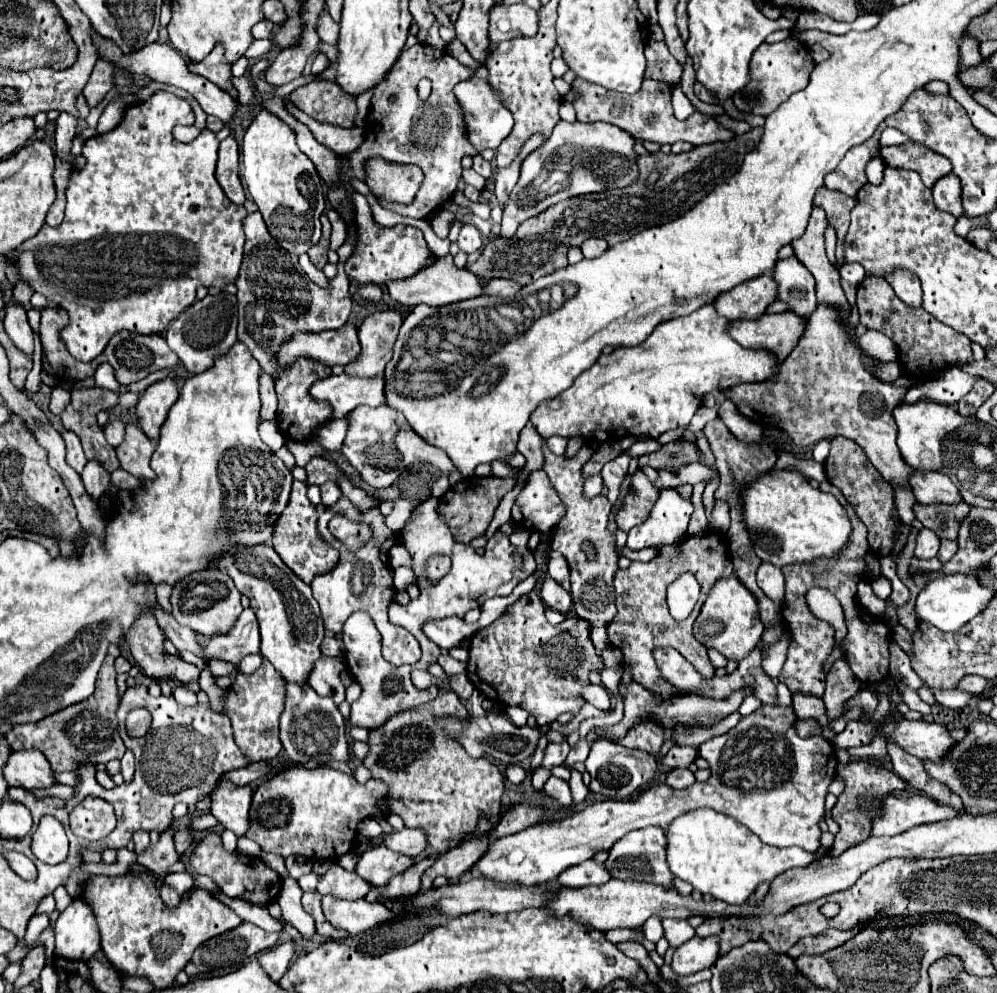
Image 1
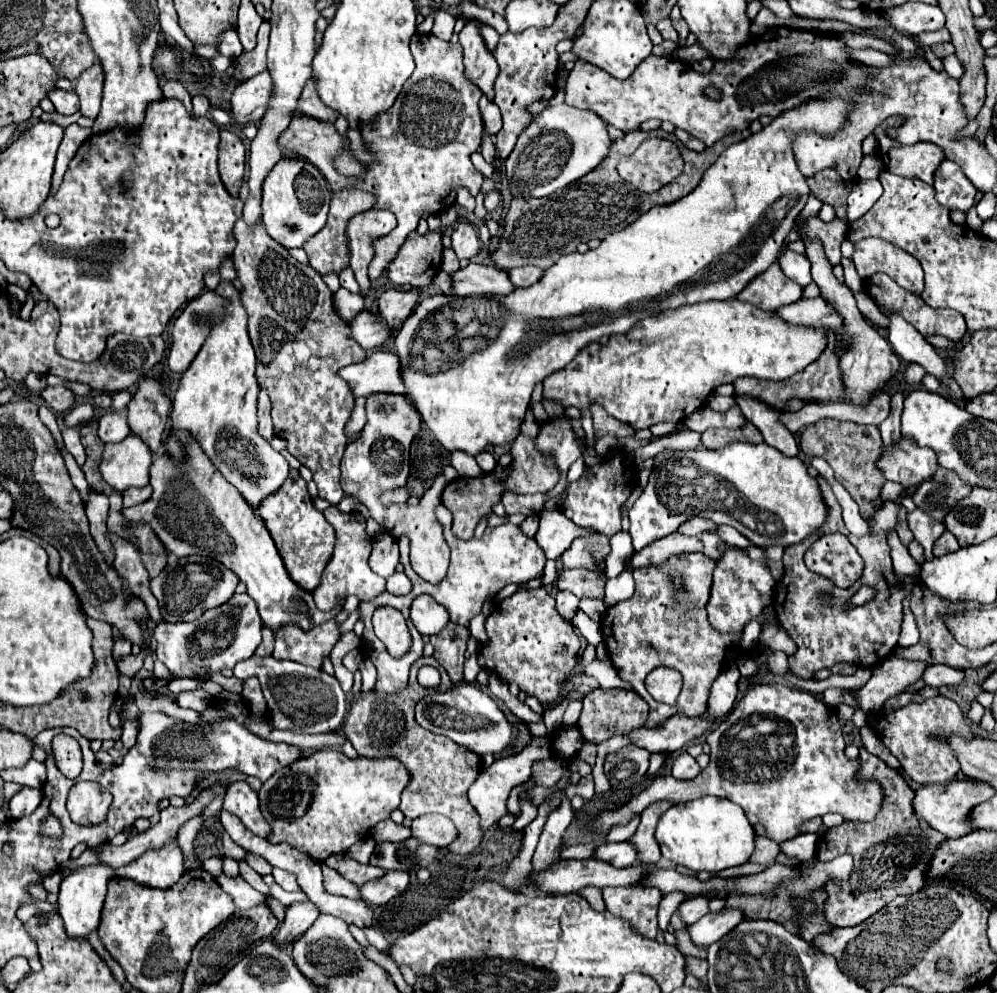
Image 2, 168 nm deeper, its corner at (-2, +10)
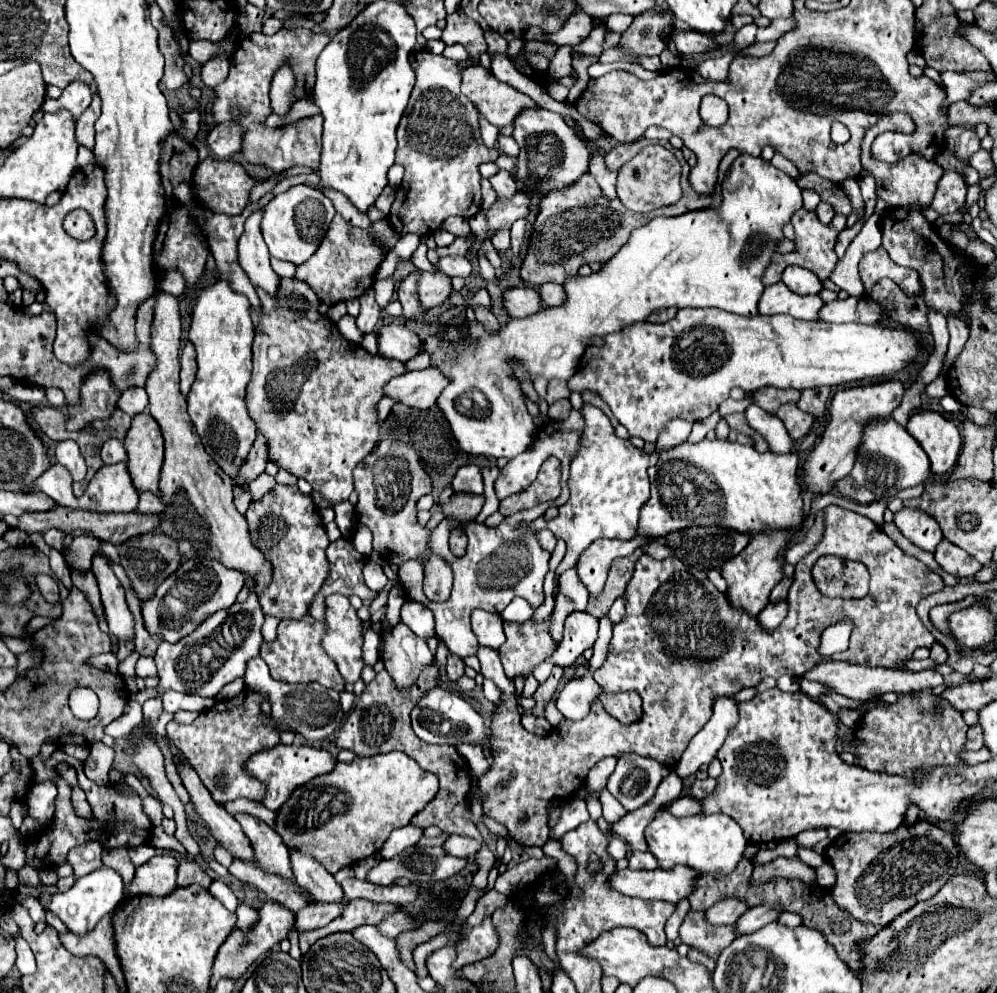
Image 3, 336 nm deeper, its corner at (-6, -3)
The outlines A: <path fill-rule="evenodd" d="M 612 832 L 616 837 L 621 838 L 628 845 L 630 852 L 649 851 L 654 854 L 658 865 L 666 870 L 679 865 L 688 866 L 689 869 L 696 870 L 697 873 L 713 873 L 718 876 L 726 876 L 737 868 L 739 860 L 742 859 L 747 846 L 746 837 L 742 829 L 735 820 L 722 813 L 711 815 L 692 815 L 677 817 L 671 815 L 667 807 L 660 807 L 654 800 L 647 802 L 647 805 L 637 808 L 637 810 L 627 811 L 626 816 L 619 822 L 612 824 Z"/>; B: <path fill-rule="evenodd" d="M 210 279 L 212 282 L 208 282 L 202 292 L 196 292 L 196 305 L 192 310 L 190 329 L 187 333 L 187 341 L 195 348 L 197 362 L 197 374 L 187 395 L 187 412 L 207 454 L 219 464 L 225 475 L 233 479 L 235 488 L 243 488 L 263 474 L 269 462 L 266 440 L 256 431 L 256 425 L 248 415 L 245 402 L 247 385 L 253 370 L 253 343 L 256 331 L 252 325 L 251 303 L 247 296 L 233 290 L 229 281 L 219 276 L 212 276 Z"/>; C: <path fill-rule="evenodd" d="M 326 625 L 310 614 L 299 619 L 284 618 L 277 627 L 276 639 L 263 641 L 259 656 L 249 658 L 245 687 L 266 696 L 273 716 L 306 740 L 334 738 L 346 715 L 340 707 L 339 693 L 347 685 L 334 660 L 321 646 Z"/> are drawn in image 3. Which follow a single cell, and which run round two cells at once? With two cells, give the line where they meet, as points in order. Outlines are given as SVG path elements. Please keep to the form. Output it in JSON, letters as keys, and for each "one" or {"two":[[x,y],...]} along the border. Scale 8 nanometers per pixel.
{"A":{"two":[[661,807],[655,812],[643,830],[647,850]]},"B":{"two":[[258,433],[238,468],[238,475],[233,479]]},"C":{"two":[[259,654],[275,679],[288,683],[314,681],[333,688],[338,693]]}}

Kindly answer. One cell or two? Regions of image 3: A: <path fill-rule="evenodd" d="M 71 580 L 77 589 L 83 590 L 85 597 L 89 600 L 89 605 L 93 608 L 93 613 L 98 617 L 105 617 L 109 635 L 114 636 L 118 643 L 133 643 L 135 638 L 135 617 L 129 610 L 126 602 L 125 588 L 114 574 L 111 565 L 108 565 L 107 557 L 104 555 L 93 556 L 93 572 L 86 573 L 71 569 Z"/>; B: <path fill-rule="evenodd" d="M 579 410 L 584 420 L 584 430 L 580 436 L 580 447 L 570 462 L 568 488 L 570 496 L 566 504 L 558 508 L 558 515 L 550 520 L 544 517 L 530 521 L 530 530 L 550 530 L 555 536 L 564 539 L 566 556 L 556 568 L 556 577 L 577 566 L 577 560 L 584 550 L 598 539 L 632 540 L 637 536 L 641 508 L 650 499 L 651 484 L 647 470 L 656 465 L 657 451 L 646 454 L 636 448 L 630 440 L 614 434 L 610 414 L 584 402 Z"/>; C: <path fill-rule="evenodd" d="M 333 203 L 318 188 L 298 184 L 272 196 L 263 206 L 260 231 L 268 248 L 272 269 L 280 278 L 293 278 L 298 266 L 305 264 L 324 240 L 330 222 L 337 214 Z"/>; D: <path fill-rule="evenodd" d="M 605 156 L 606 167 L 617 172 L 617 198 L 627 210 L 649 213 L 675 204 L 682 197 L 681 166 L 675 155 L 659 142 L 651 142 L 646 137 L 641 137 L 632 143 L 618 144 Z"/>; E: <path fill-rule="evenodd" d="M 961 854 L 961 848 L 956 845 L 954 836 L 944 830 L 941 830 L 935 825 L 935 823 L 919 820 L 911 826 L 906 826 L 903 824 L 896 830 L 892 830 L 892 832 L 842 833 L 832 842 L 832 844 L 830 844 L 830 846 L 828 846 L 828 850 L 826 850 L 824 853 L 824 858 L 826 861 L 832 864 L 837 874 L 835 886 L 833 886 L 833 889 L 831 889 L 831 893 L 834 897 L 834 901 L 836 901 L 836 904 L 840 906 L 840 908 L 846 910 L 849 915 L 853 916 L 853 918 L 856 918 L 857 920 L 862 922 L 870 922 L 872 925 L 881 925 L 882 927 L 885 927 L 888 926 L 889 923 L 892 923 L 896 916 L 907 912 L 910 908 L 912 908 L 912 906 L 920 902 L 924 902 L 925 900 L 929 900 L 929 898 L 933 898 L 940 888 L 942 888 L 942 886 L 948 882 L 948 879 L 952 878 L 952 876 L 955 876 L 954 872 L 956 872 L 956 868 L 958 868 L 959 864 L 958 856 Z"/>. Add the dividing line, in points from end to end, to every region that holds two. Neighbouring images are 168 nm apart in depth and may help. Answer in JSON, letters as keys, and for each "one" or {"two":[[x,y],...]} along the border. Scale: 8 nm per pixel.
{"A":{"two":[[93,572],[99,594],[104,616]]},"B":"one","C":{"two":[[271,257],[291,261],[297,266]]},"D":{"two":[[652,143],[643,147],[617,171]]},"E":"one"}

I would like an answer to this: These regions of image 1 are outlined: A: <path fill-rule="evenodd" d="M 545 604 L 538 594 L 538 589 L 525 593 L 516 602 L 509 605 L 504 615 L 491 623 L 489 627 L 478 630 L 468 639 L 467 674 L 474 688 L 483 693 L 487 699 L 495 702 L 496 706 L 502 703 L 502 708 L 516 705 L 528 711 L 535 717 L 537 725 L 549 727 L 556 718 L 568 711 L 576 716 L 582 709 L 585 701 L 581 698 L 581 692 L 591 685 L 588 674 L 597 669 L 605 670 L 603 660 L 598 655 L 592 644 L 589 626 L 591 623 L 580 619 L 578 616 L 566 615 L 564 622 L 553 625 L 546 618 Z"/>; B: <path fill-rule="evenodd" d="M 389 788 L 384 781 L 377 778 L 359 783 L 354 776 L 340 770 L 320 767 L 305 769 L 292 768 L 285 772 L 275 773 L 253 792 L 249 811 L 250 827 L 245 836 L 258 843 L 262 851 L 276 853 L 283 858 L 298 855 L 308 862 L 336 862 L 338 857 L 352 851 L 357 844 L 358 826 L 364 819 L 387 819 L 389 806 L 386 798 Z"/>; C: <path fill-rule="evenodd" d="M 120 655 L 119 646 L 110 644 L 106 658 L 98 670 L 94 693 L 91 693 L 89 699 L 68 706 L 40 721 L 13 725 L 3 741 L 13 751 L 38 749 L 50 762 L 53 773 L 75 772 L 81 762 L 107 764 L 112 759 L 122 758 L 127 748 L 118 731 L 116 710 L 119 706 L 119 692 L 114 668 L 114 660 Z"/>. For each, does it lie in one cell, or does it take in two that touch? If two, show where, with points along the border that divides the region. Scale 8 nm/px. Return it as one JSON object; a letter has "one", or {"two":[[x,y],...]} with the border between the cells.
{"A":"one","B":"one","C":"one"}

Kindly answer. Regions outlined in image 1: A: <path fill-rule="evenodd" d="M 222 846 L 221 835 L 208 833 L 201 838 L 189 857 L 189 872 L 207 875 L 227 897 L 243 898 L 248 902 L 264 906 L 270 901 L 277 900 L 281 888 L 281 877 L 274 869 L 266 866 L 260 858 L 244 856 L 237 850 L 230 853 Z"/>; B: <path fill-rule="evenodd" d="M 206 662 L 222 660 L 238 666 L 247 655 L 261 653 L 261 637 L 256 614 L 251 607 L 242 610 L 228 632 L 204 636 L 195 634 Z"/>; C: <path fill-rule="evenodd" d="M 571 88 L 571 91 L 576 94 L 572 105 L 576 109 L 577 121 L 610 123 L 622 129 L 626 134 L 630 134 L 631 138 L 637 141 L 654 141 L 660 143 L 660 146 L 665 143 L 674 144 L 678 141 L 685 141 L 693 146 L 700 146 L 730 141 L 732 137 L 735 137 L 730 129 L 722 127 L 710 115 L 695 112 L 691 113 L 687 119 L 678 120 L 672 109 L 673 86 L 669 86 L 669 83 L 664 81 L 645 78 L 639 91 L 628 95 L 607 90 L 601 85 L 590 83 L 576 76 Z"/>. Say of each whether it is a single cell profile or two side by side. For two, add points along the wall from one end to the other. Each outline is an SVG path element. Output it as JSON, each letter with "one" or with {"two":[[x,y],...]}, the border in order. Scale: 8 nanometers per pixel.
{"A":"one","B":"one","C":"one"}

